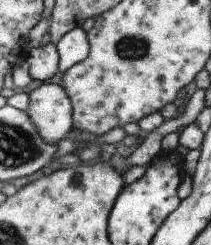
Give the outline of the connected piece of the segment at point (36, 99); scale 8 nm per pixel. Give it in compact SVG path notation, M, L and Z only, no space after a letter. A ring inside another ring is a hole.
M44 82L28 94L29 104L25 113L34 123L38 134L48 144L65 144L64 135L72 126L72 107L66 91L59 84Z

